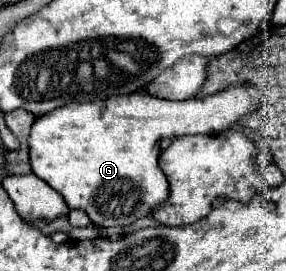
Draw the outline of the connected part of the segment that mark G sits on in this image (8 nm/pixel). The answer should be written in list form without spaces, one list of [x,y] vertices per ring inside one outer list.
[[[231,85],[209,97],[195,97],[187,101],[157,99],[147,93],[129,93],[121,97],[107,97],[105,101],[69,101],[35,119],[29,135],[29,163],[33,173],[49,187],[63,195],[71,209],[83,209],[93,225],[119,227],[129,225],[157,207],[167,197],[167,179],[159,169],[159,141],[165,137],[181,135],[213,135],[225,129],[233,129],[235,123],[249,113],[261,109],[265,95],[257,85]]]

